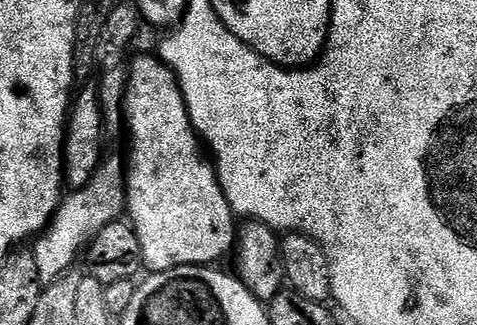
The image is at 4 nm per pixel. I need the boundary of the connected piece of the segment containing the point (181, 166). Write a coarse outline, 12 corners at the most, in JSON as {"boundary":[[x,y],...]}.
{"boundary":[[132,60],[127,219],[156,273],[239,238],[177,77]]}

